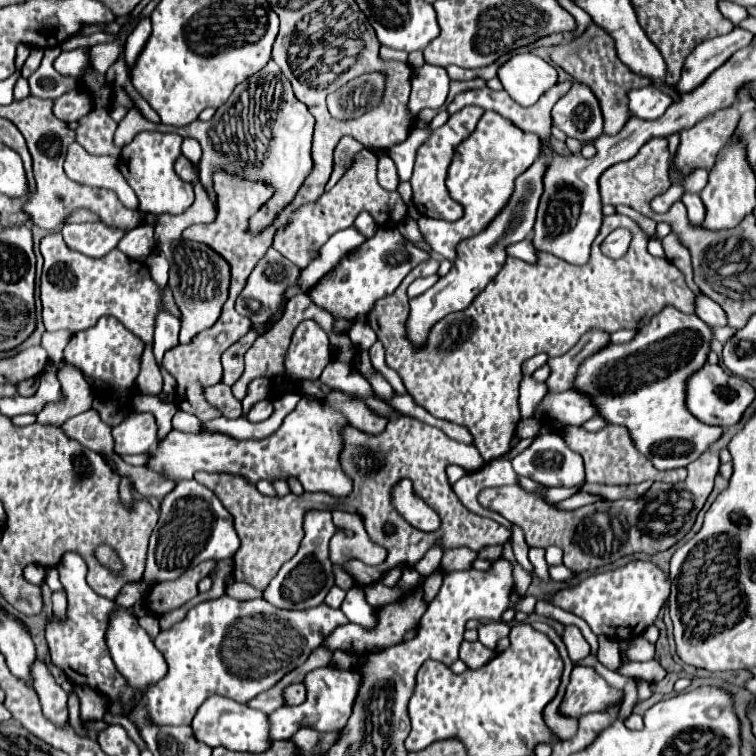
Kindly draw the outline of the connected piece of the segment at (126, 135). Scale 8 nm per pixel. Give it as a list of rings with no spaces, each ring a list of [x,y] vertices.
[[[131,108],[129,110],[129,114],[119,122],[119,126],[117,126],[117,132],[115,132],[115,144],[117,146],[125,146],[125,144],[129,144],[139,132],[153,132],[153,130],[157,130],[157,128],[167,128],[165,124],[153,124],[153,122],[149,122],[143,114],[139,114],[137,112],[137,108]]]

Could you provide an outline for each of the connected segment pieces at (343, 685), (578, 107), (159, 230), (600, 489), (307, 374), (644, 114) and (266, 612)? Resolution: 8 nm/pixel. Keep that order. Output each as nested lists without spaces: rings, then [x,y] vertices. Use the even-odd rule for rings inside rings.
[[[317,668],[311,670],[303,684],[307,688],[307,700],[299,706],[283,706],[277,708],[269,718],[271,718],[271,726],[273,726],[273,738],[277,740],[287,740],[291,738],[299,728],[309,726],[315,730],[339,730],[341,726],[347,724],[351,712],[353,712],[353,704],[357,698],[357,690],[361,688],[361,672],[357,668],[351,670],[339,670],[339,668]]]
[[[575,82],[571,90],[557,100],[551,112],[553,124],[567,136],[579,142],[597,140],[603,134],[603,116],[595,94],[585,86]]]
[[[157,216],[157,224],[155,224],[155,234],[157,234],[157,248],[167,256],[171,268],[169,268],[169,288],[173,292],[175,304],[181,312],[179,320],[181,320],[181,330],[179,330],[179,340],[181,342],[191,342],[191,338],[195,334],[199,334],[205,328],[211,328],[219,314],[221,314],[221,306],[225,302],[227,296],[227,288],[229,288],[229,264],[211,248],[207,248],[205,244],[199,242],[189,242],[183,238],[175,238],[175,240],[163,240],[163,216]],[[199,270],[215,270],[213,282],[211,284],[199,284]]]
[[[651,482],[635,484],[635,486],[609,486],[609,484],[585,484],[585,492],[599,494],[605,500],[621,500],[621,498],[639,498],[645,494],[645,490],[651,486]]]
[[[303,320],[289,342],[285,354],[285,376],[289,380],[319,378],[323,368],[331,362],[329,336],[315,320]]]
[[[655,86],[629,90],[629,110],[641,120],[655,120],[663,116],[671,104],[673,98],[669,94],[661,94],[661,90]]]
[[[227,594],[201,602],[173,628],[153,638],[167,662],[167,674],[145,692],[149,716],[159,726],[191,724],[197,708],[213,694],[245,704],[301,666],[335,628],[347,622],[341,610],[325,604],[313,610],[281,610],[263,598],[239,602]]]

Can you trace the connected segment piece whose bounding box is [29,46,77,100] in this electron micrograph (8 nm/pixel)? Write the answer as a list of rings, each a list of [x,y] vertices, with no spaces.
[[[49,48],[45,50],[45,56],[41,60],[41,66],[29,76],[29,88],[31,94],[37,98],[49,98],[55,100],[59,96],[63,96],[69,90],[77,88],[75,78],[63,76],[53,68],[53,60],[61,54],[61,48]]]

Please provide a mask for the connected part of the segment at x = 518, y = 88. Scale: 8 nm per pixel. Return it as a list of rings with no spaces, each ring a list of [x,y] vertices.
[[[517,54],[499,70],[509,96],[521,106],[533,106],[539,96],[557,84],[557,70],[535,54]]]

